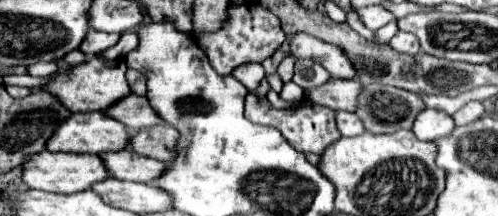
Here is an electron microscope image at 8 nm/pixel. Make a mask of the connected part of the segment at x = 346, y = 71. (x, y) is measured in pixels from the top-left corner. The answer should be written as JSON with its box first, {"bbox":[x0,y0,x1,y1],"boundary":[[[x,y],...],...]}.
{"bbox":[290,34,356,78],"boundary":[[[294,34],[290,38],[290,52],[294,58],[310,58],[330,72],[334,78],[354,78],[356,70],[346,54],[328,42],[322,42],[308,34]]]}

